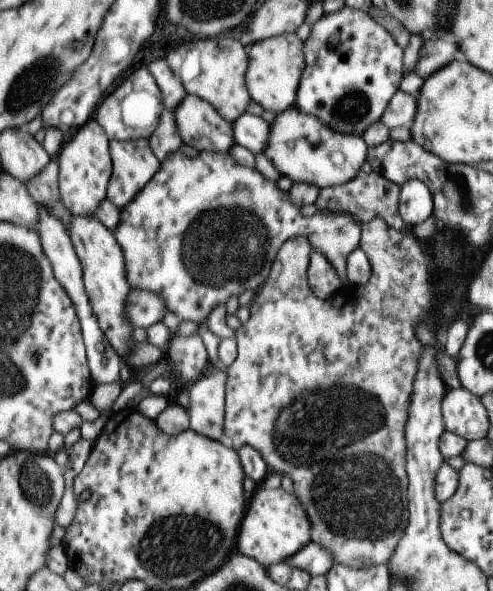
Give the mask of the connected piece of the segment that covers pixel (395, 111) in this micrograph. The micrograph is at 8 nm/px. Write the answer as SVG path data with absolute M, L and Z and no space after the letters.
M397 90L387 102L383 113L380 115L381 122L388 130L401 125L410 129L415 115L416 99L414 95L406 94Z

